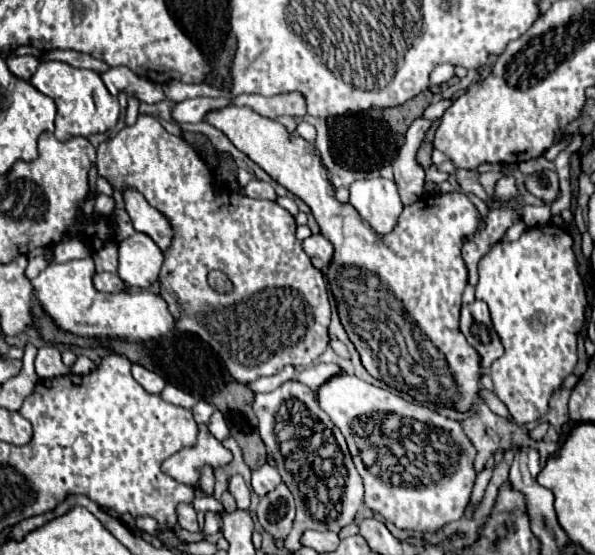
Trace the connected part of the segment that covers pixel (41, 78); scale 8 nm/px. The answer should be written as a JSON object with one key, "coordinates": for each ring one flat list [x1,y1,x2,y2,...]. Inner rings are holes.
{"coordinates":[[47,60,41,62,37,72,31,78,31,84,55,100,57,114,55,117,54,136,65,142,73,136,91,136,91,134,103,134,109,128,113,128,120,118,121,108,117,98,107,94,107,88,103,86,103,80,93,70,73,68,65,62]]}

